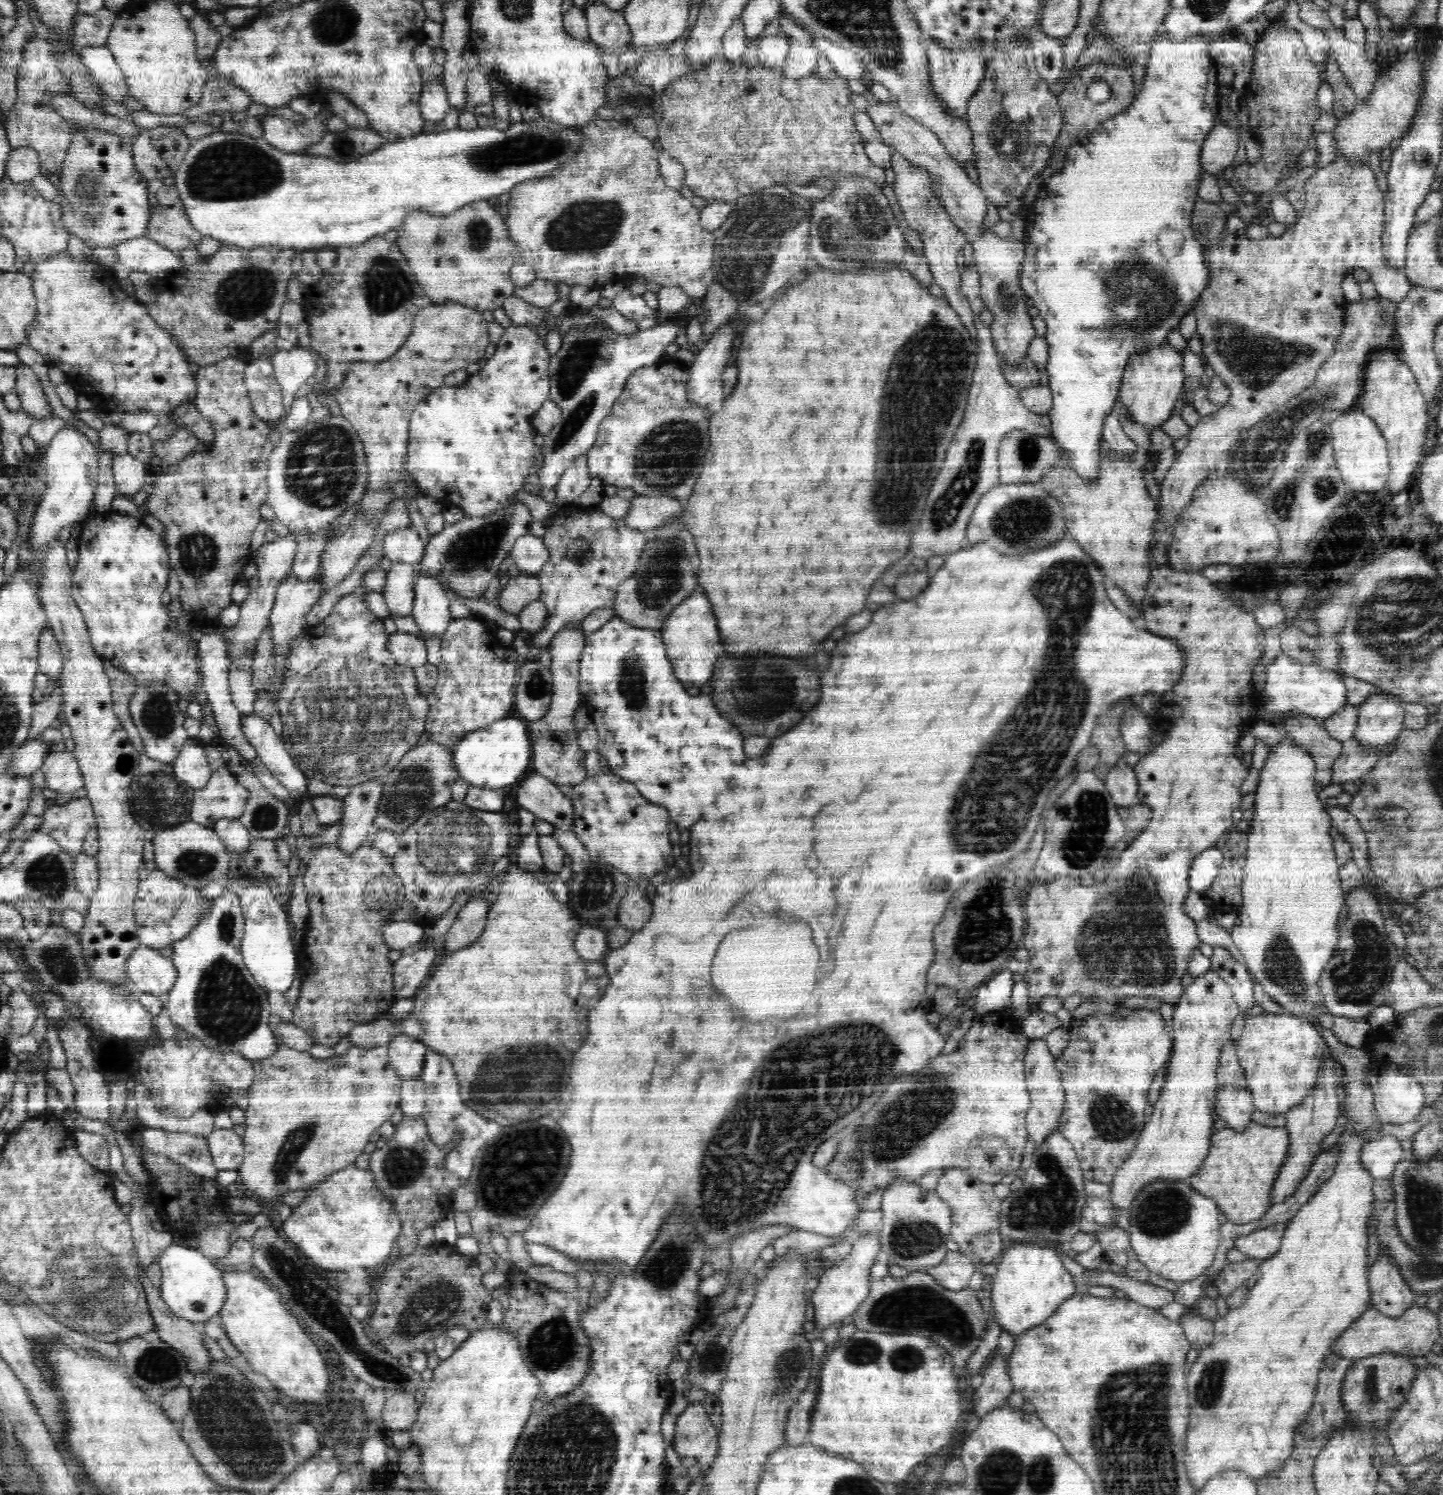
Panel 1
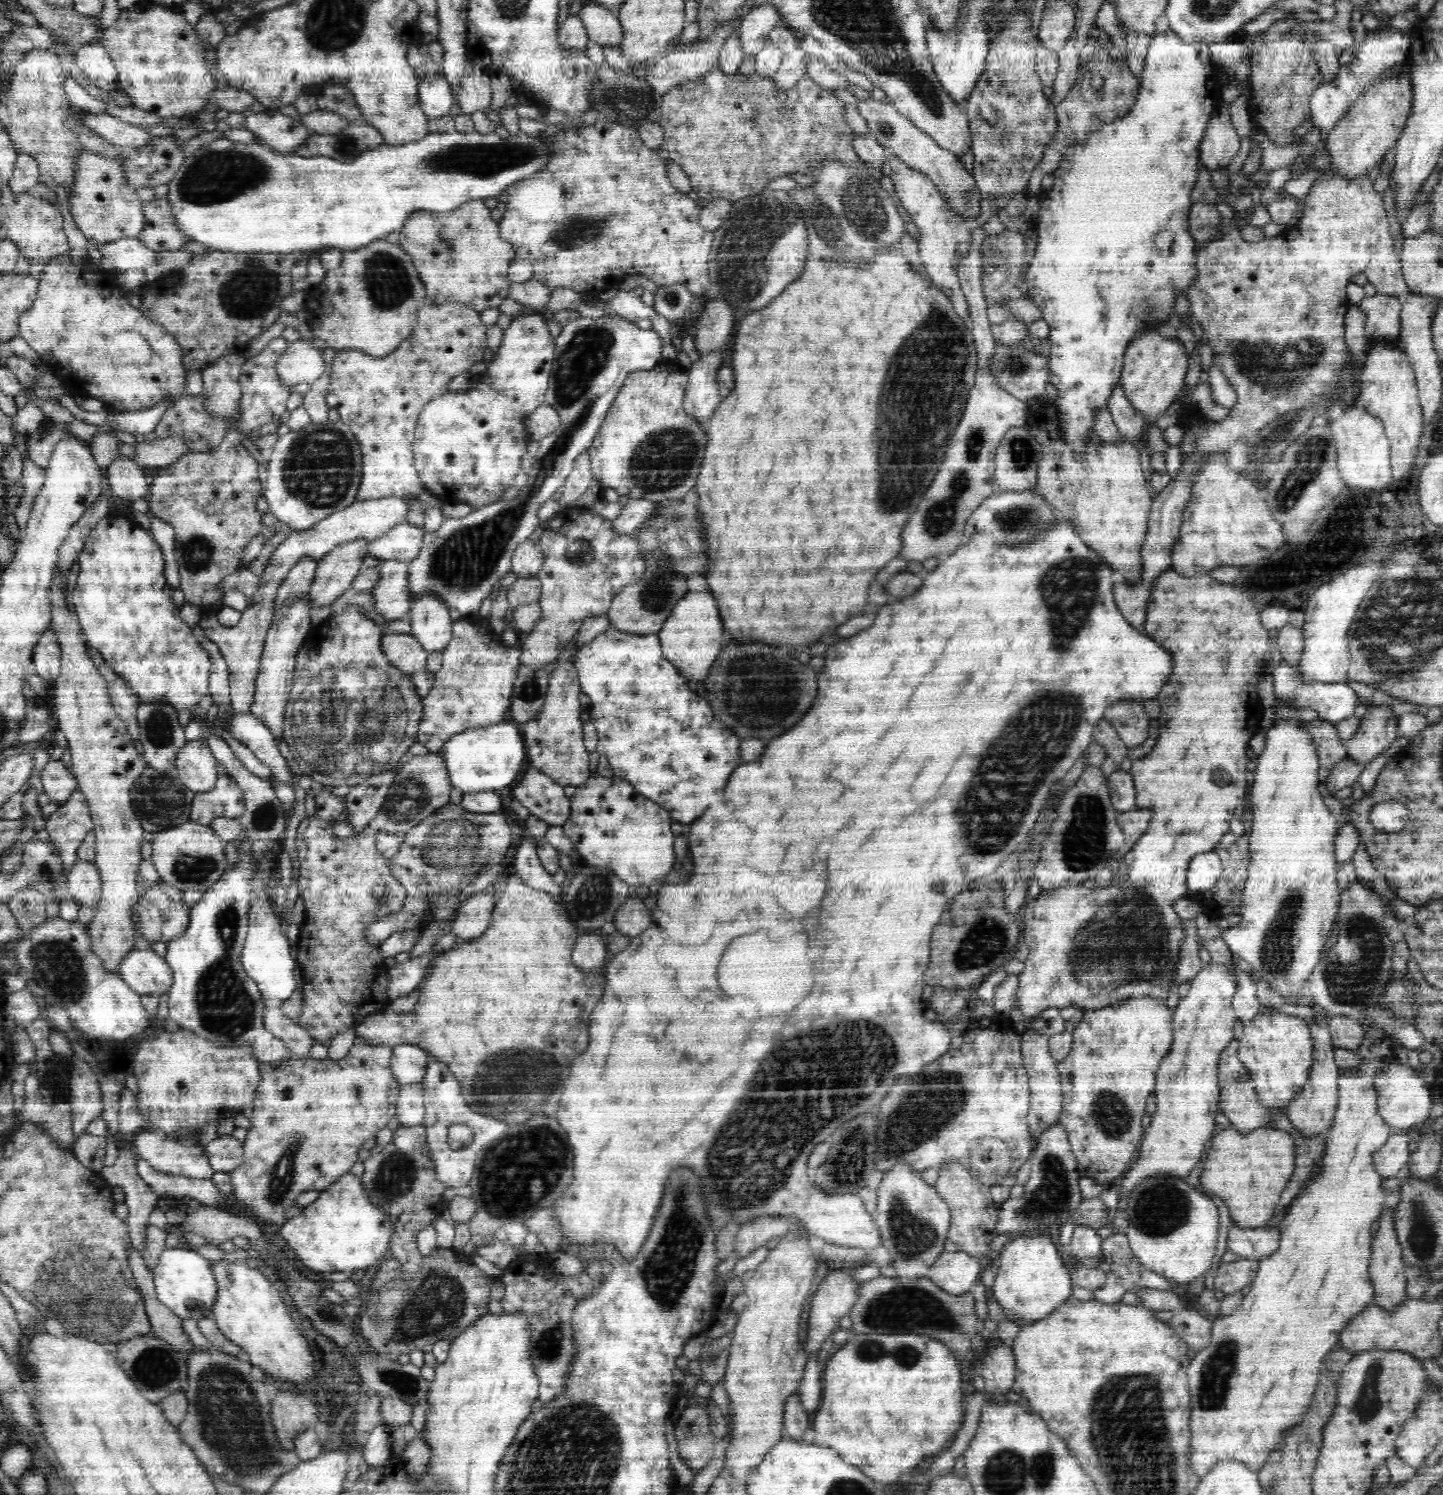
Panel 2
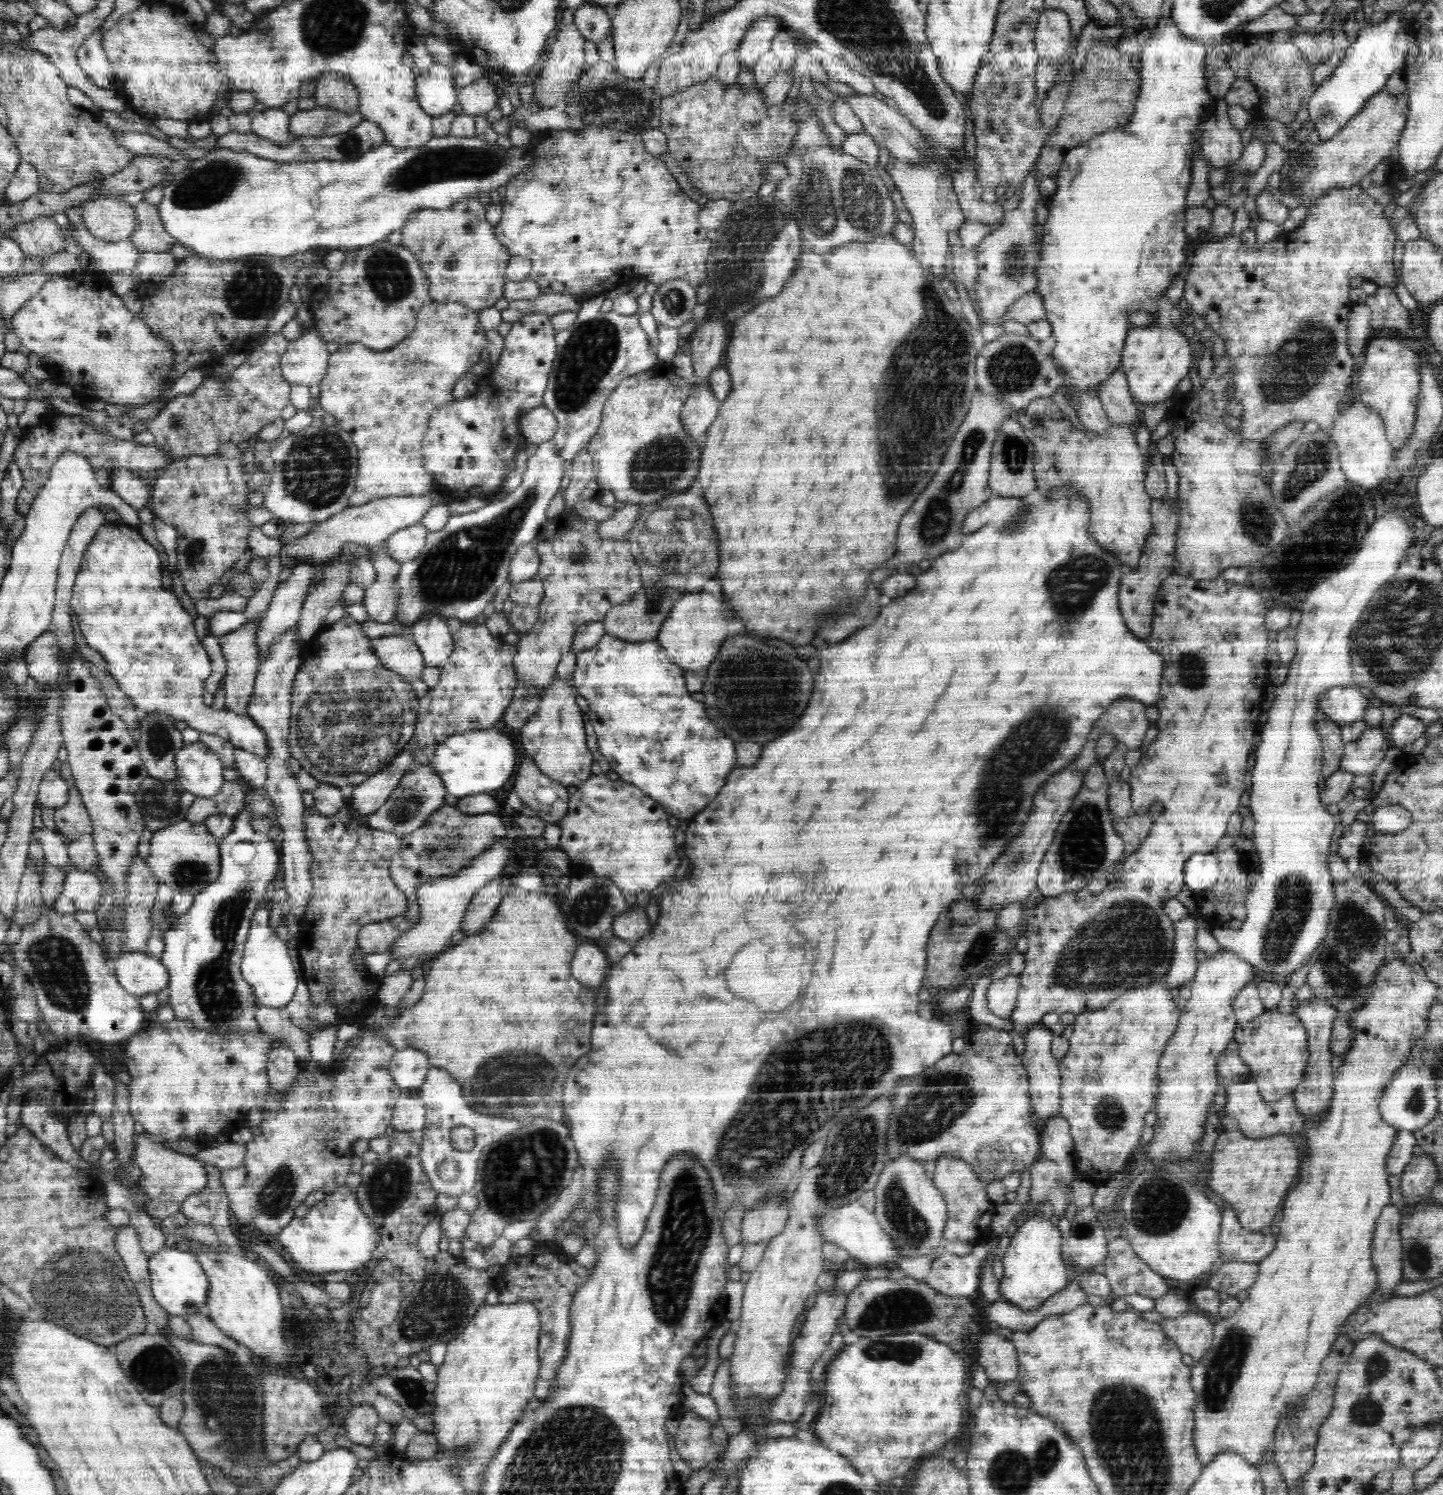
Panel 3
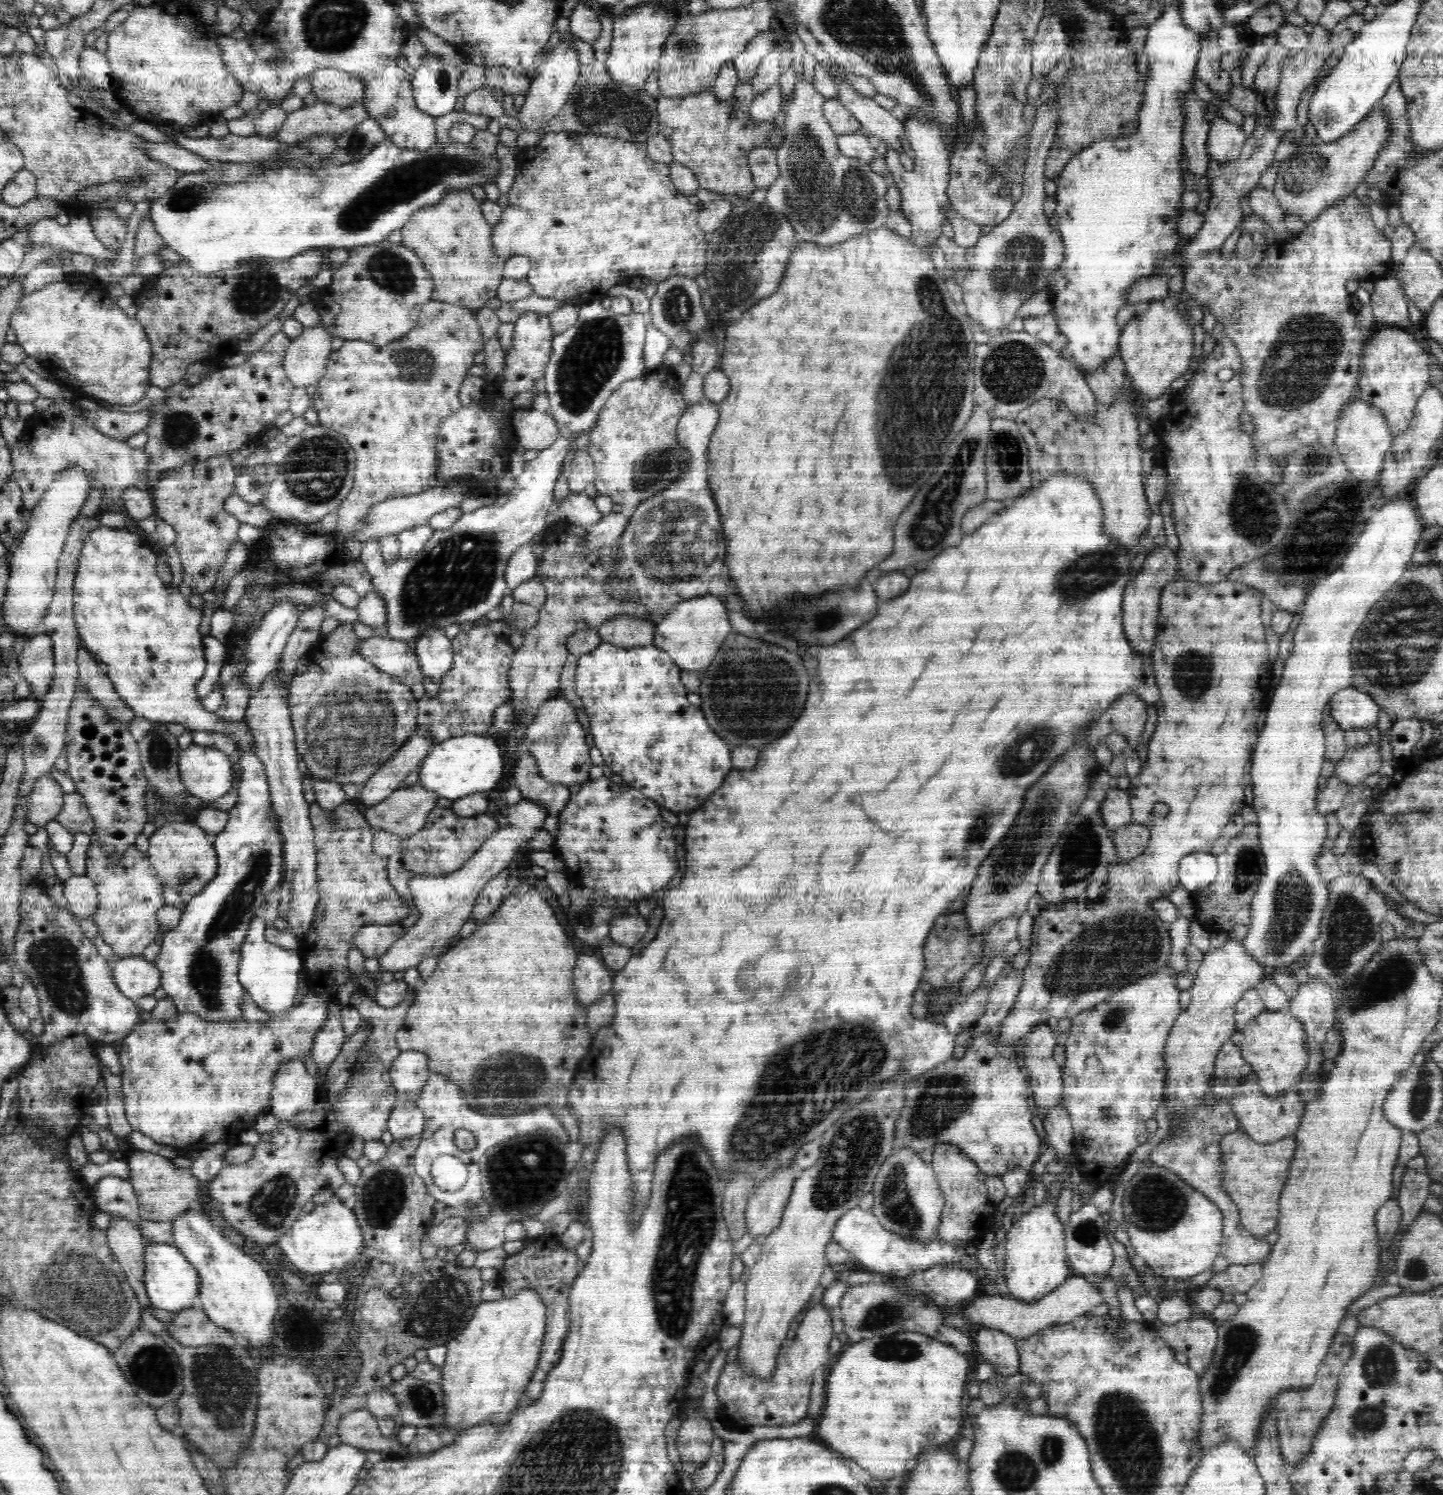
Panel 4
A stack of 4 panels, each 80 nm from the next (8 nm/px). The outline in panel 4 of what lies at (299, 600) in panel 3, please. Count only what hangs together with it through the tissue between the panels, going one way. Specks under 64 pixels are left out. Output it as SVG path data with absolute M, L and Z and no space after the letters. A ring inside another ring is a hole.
M282 599L273 606L273 610L263 619L260 627L251 635L246 644L246 659L248 659L246 660L246 668L244 668L244 672L241 674L243 682L247 684L245 687L250 694L256 692L260 682L268 676L269 672L276 668L276 664L282 658L281 655L287 646L288 639L296 629L298 622L297 606L286 599Z

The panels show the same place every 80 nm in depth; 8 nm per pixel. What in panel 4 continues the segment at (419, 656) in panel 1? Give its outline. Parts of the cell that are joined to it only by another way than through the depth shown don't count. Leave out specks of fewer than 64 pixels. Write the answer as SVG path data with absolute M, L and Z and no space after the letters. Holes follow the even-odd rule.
M380 632L363 640L359 654L376 669L390 673L410 688L423 679L415 646L403 640L392 640Z

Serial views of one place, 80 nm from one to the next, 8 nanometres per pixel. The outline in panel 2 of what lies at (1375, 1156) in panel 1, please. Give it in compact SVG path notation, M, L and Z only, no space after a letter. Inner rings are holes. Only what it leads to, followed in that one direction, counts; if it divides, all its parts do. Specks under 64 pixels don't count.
M1393 1131L1388 1141L1372 1154L1373 1170L1382 1178L1396 1177L1402 1173L1410 1158L1409 1134Z

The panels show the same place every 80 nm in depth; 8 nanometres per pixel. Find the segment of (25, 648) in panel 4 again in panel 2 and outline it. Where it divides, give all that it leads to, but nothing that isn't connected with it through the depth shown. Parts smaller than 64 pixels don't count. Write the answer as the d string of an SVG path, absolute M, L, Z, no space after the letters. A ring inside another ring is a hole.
M51 630L44 632L36 643L35 674L47 681L55 680L61 670L60 643L57 635Z

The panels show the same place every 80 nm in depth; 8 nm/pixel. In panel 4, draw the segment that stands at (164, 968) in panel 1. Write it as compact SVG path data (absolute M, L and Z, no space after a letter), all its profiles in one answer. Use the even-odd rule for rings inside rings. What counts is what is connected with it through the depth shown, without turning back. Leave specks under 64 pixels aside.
M142 955L120 957L113 967L116 986L132 1000L152 995L161 985L161 972L156 964Z

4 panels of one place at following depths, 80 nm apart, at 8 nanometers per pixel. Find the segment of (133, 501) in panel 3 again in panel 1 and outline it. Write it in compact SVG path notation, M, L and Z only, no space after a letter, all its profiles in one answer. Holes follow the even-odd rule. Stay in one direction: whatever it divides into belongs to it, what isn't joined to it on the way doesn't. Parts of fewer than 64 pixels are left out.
M130 453L115 455L112 468L119 494L130 496L149 488L151 472L146 471L146 464Z

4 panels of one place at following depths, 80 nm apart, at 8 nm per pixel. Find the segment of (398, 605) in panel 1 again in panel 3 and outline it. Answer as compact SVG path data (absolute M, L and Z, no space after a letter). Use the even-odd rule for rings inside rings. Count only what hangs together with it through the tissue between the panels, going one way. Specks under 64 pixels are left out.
M384 541L373 545L371 548L373 567L376 580L365 590L361 602L366 608L368 618L375 623L389 623L395 620L398 614L398 587L396 577L400 570L401 562L394 560L386 551Z

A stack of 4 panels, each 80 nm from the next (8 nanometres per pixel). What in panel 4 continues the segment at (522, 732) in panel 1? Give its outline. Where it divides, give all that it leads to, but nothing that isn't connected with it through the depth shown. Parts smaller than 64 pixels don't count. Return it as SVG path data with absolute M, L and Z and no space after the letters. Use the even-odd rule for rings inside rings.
M458 736L433 746L421 763L419 784L442 798L458 800L466 794L484 793L504 778L504 756L490 736Z

